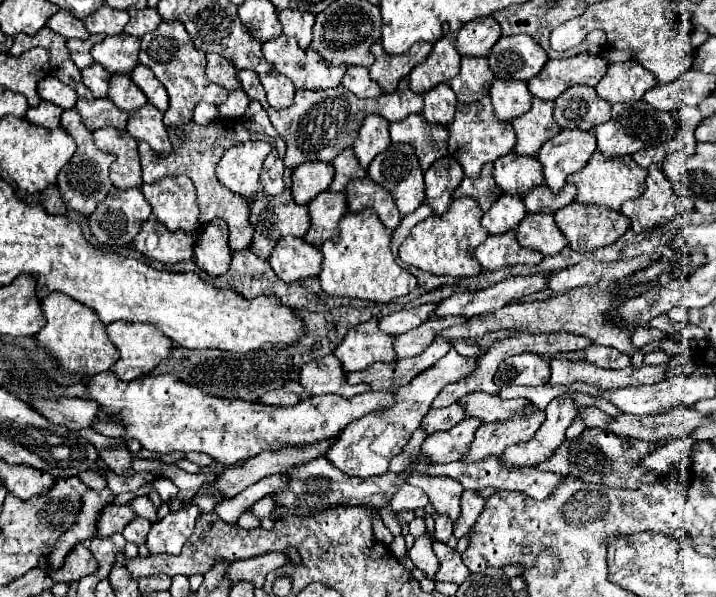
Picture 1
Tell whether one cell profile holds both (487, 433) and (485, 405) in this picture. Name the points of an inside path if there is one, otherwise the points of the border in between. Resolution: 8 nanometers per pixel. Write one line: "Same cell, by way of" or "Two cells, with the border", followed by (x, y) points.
Two cells, with the border (482, 422), (490, 423), (511, 420), (516, 418), (517, 415), (522, 415), (525, 412), (525, 409), (528, 409), (529, 407), (533, 406)

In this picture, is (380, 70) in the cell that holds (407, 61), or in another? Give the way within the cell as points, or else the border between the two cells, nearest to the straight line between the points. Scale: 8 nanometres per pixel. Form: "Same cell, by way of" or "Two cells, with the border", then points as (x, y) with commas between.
Same cell, by way of (393, 67)

